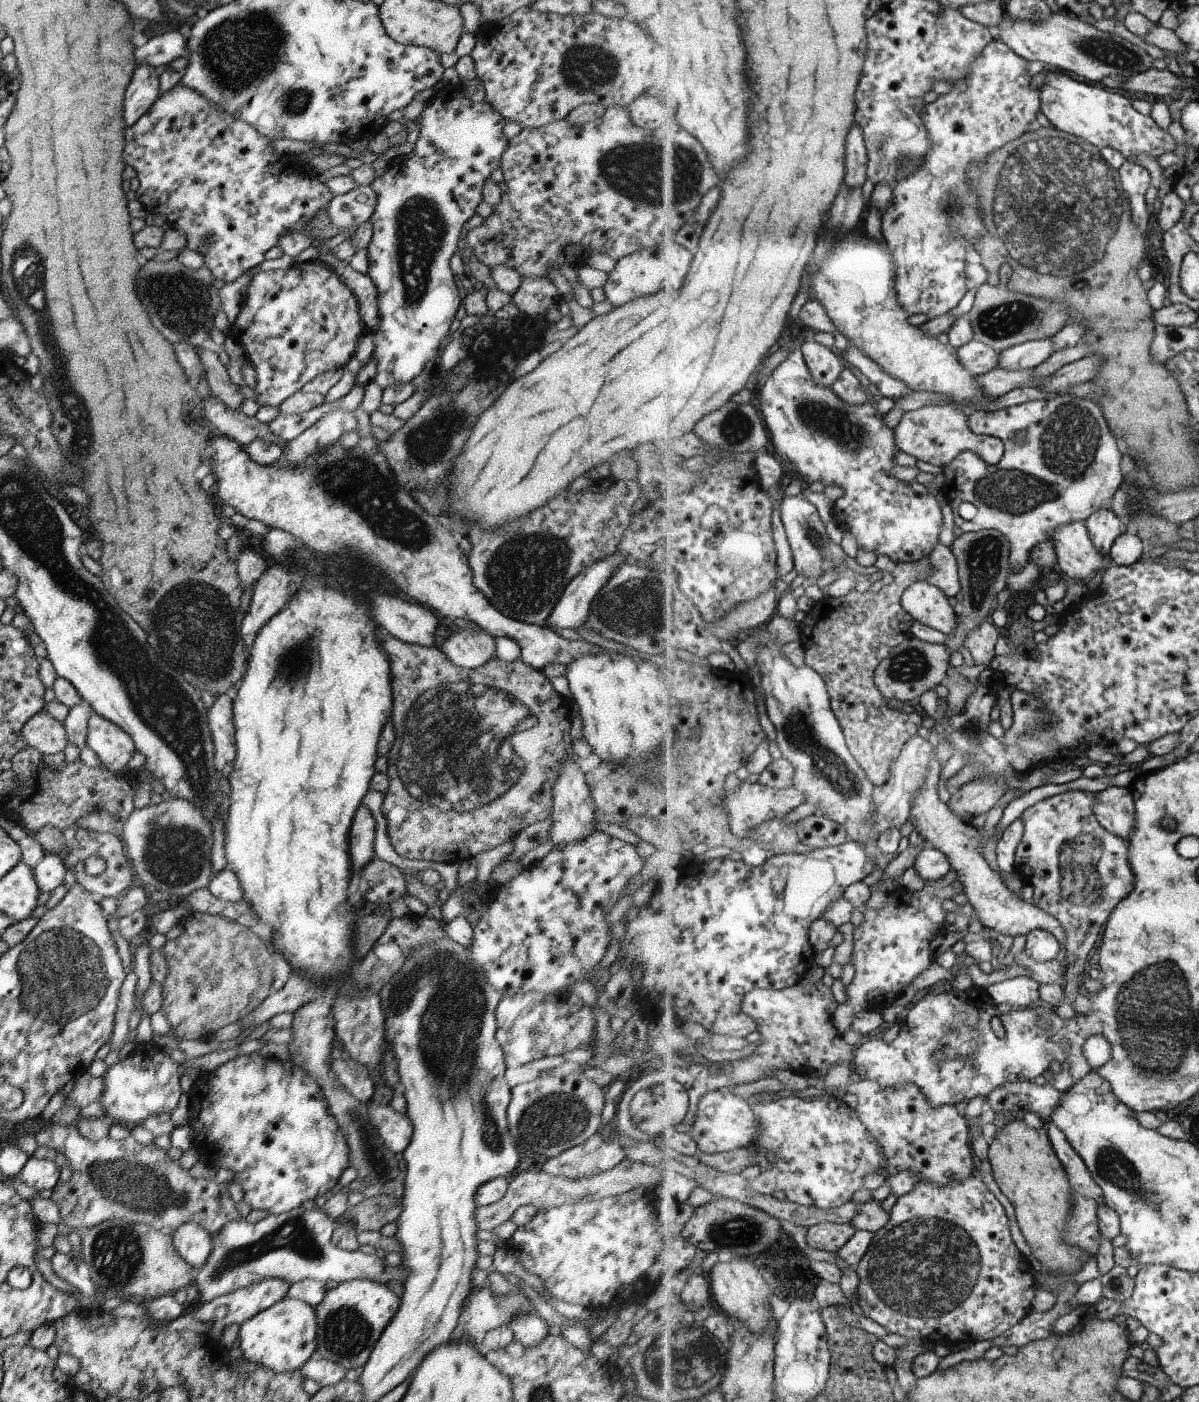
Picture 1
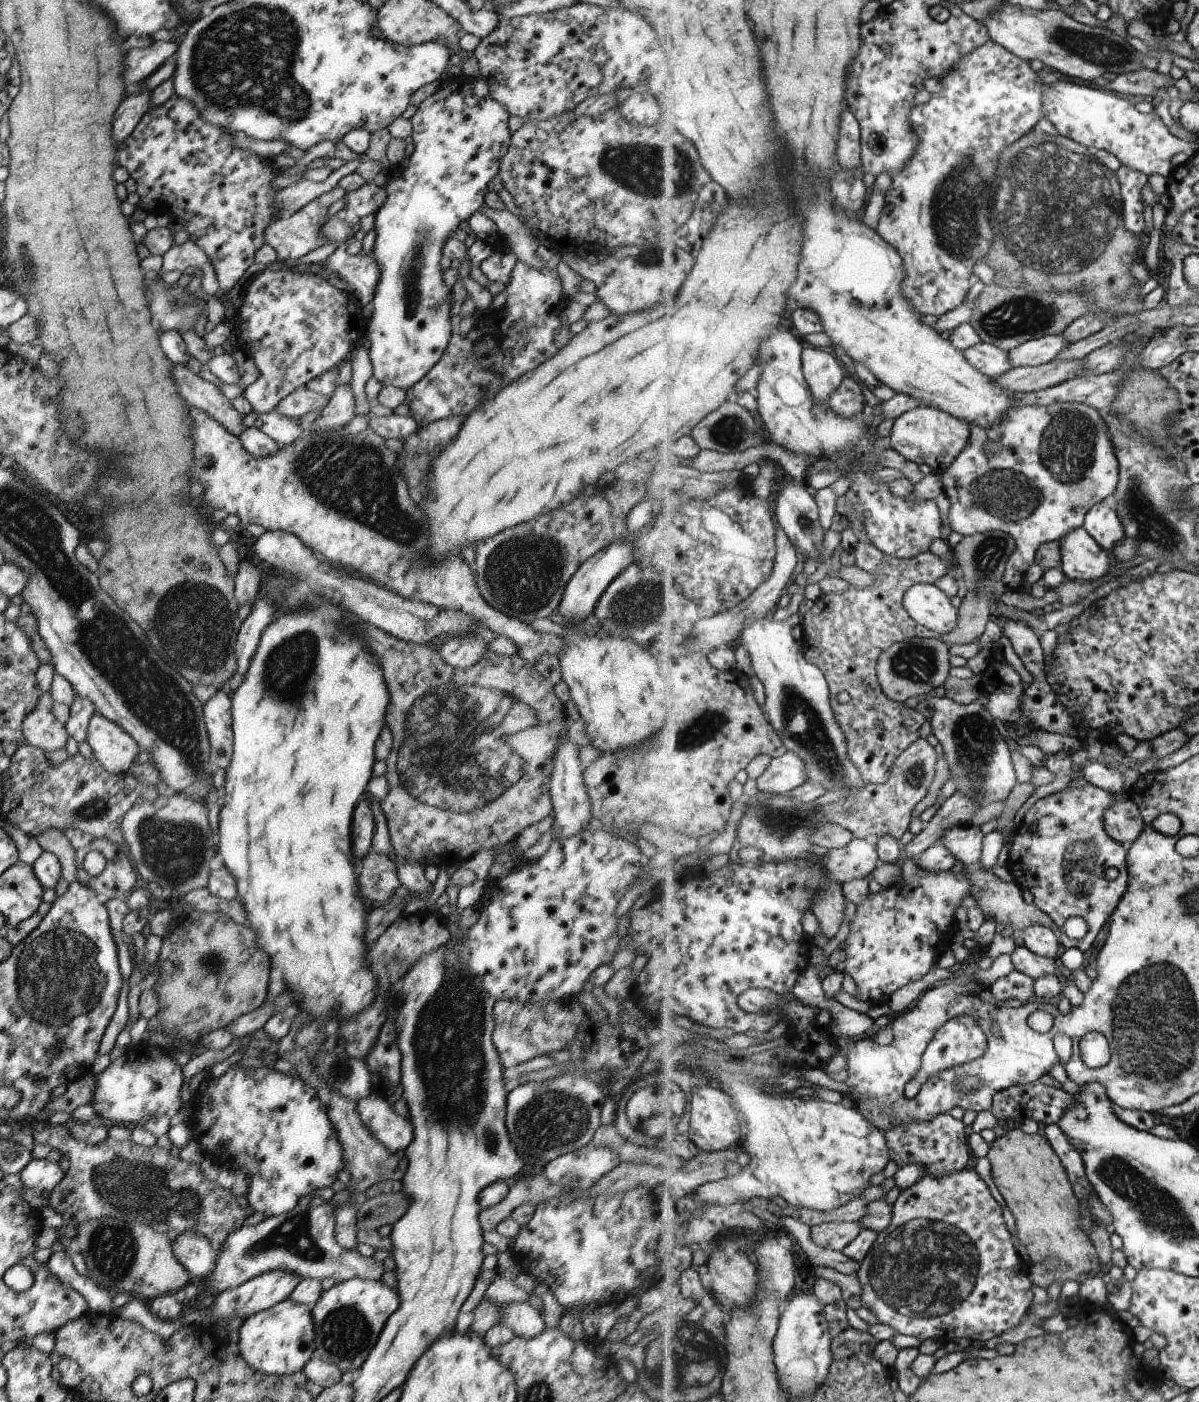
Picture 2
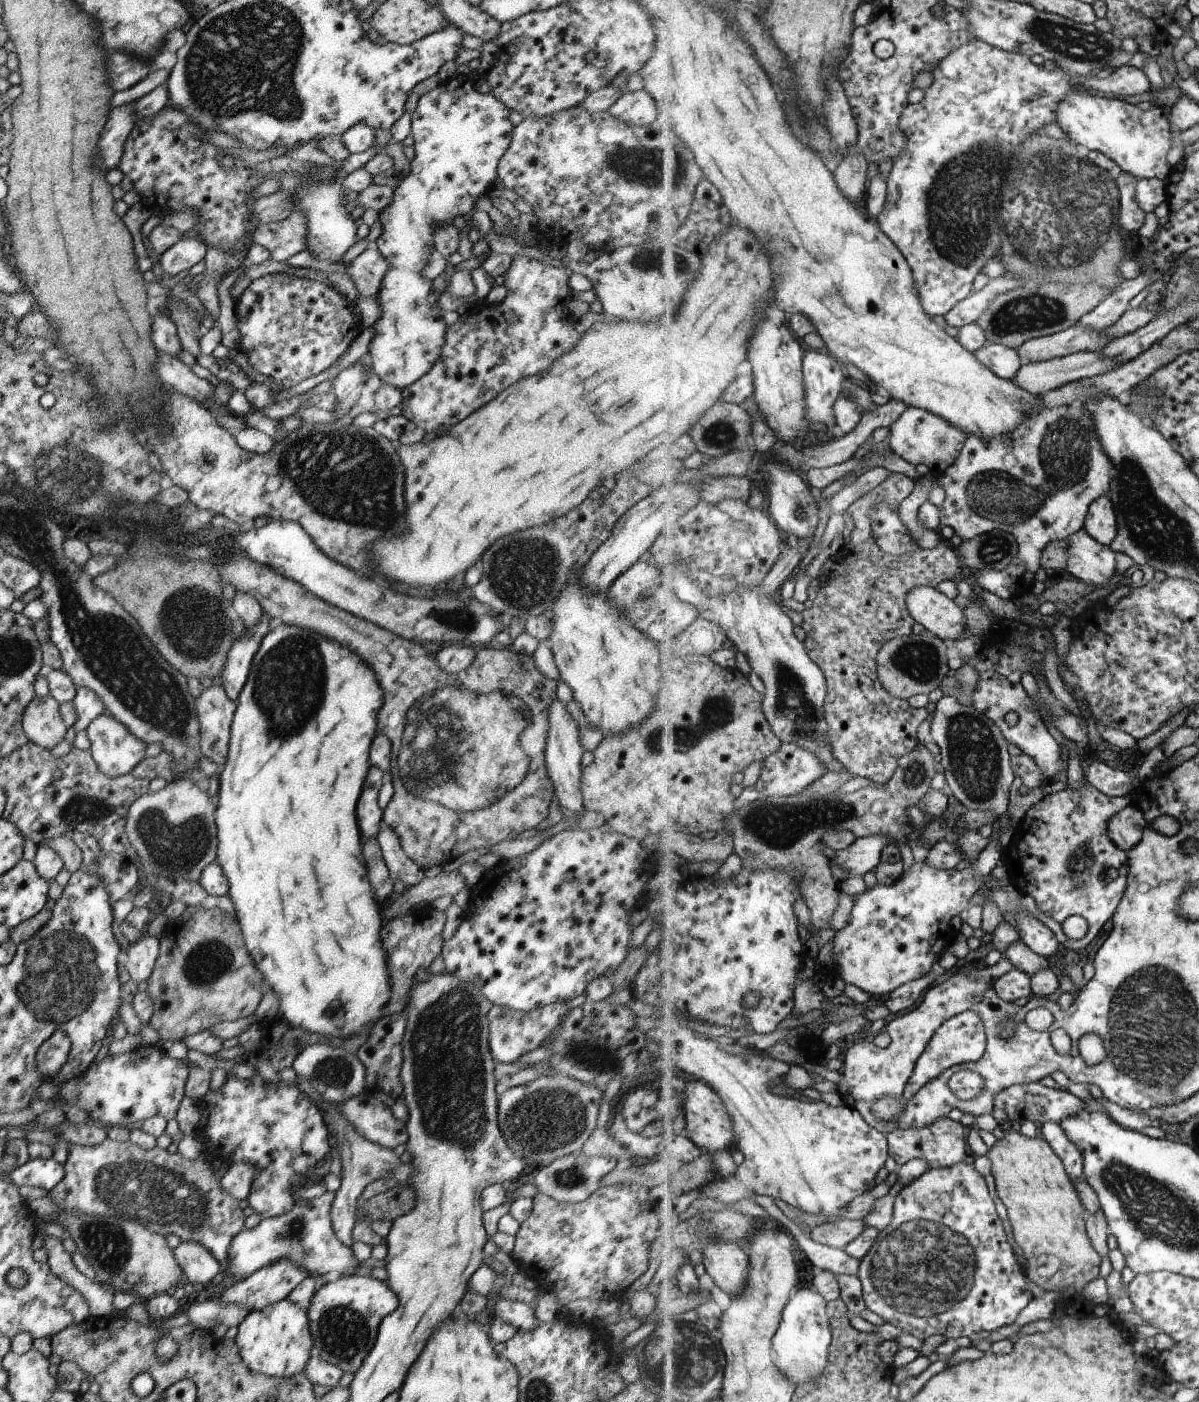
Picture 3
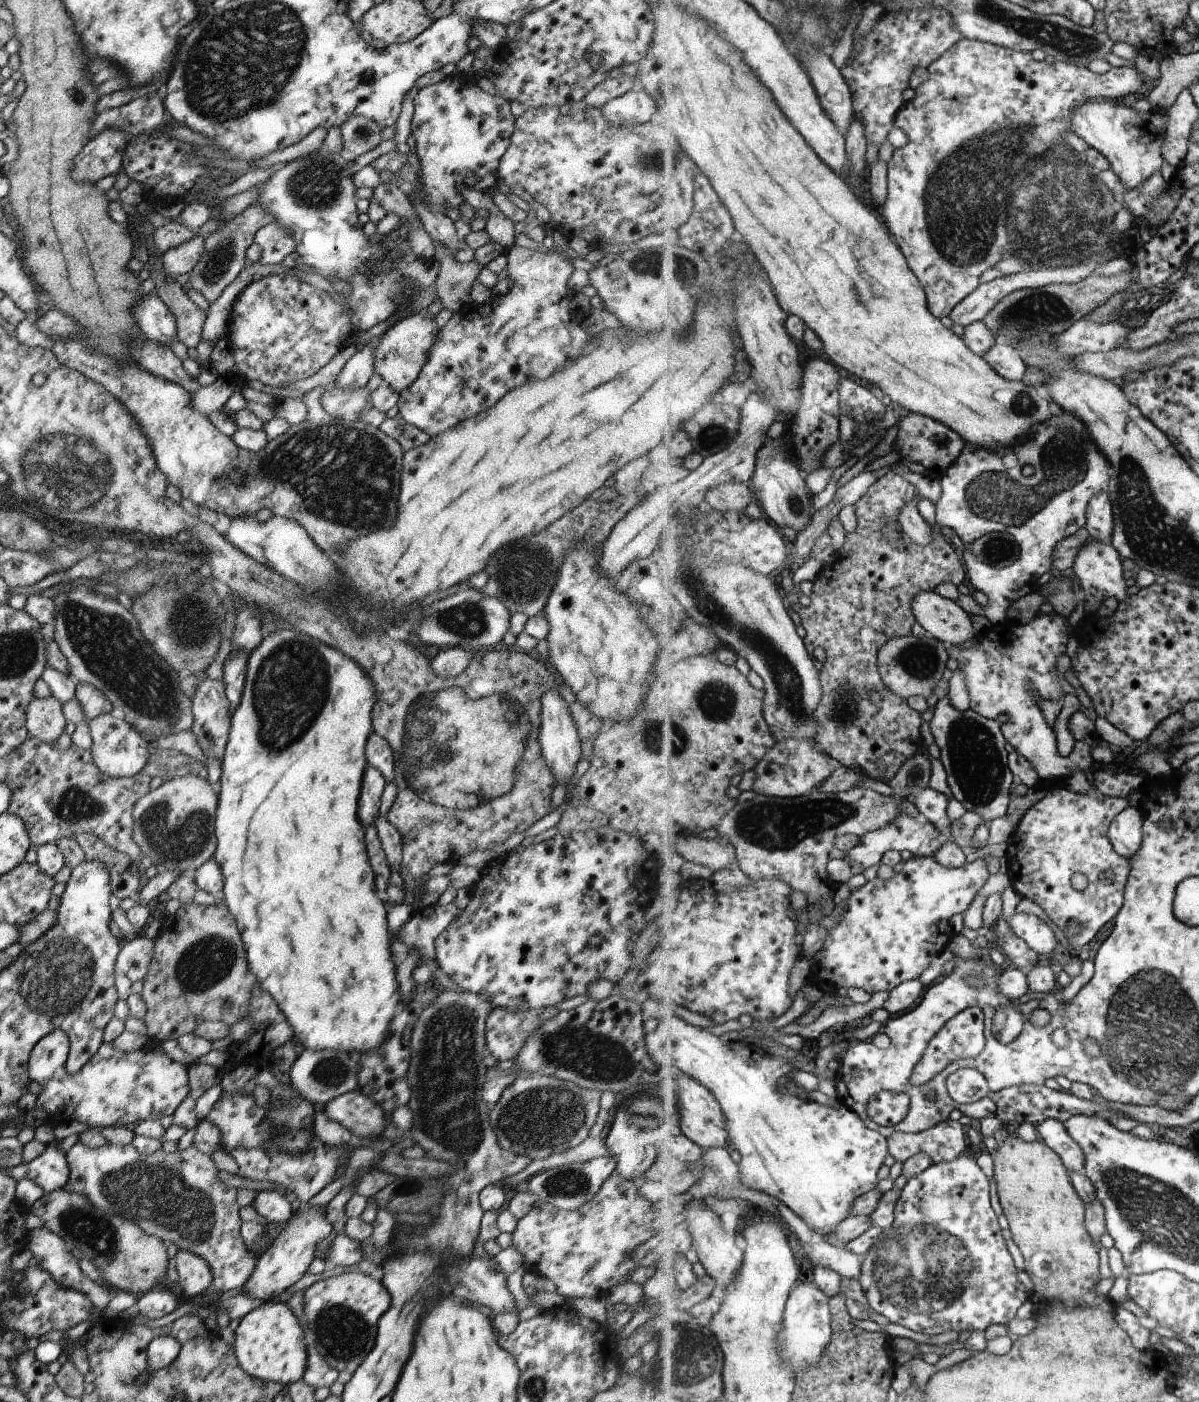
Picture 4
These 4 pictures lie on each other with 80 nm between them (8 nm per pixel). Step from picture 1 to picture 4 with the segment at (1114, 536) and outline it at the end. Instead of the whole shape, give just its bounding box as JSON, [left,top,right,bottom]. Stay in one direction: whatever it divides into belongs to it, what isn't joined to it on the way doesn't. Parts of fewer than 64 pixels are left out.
[1085,489,1114,544]

